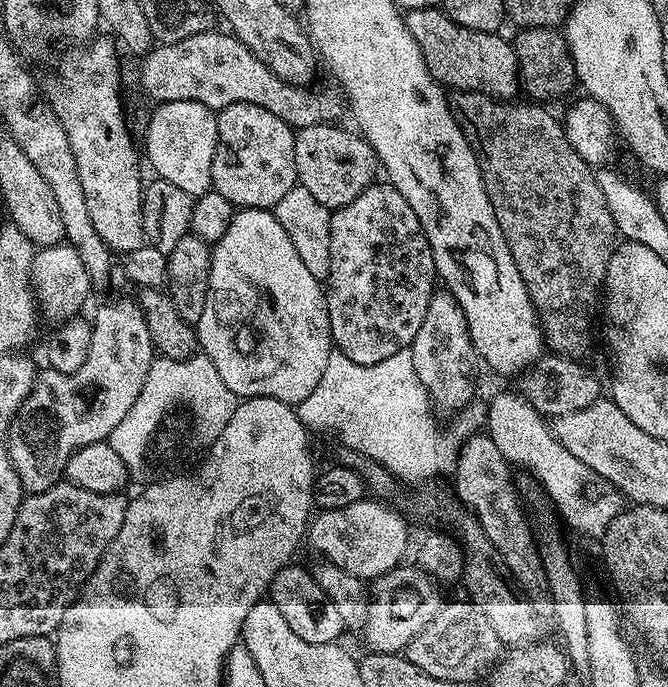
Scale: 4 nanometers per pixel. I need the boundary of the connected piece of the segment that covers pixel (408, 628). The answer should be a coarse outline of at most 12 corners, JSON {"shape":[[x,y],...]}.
{"shape":[[419,567],[371,581],[367,647],[403,653],[442,603]]}

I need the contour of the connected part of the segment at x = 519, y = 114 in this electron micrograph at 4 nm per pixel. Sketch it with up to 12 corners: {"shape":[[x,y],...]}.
{"shape":[[447,93],[553,353],[618,240],[540,102]]}

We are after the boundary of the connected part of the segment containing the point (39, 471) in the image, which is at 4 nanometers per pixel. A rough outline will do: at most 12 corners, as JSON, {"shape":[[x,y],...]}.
{"shape":[[139,303],[91,317],[86,362],[45,367],[8,427],[25,493],[107,441],[154,359]]}

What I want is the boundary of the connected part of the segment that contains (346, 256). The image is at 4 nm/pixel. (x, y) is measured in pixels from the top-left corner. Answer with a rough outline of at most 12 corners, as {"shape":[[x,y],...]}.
{"shape":[[373,182],[331,213],[335,349],[409,347],[436,282],[410,204]]}

